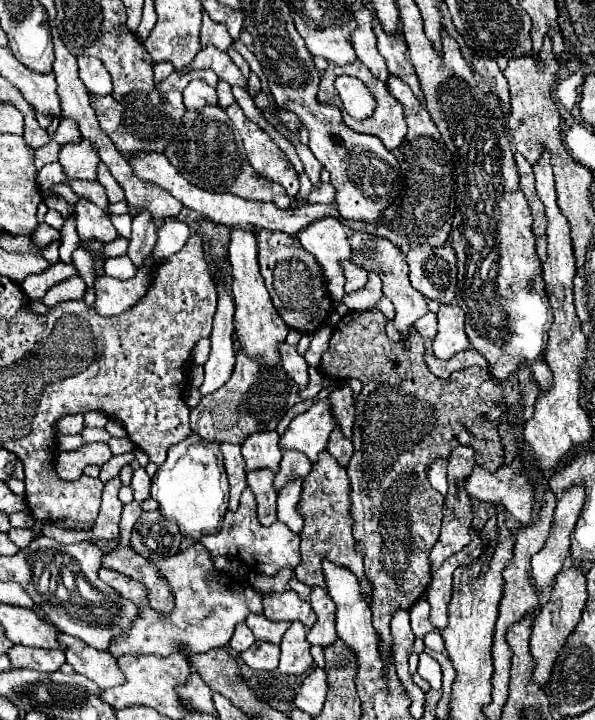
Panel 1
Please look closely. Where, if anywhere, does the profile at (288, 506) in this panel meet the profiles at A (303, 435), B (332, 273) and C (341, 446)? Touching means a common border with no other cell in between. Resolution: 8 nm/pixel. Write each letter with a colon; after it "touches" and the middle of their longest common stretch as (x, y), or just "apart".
A: apart
B: apart
C: apart

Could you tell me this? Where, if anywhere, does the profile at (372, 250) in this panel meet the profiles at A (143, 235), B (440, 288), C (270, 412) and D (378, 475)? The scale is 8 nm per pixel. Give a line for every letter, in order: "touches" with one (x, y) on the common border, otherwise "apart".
A: apart
B: touches (410, 281)
C: apart
D: touches (408, 338)

